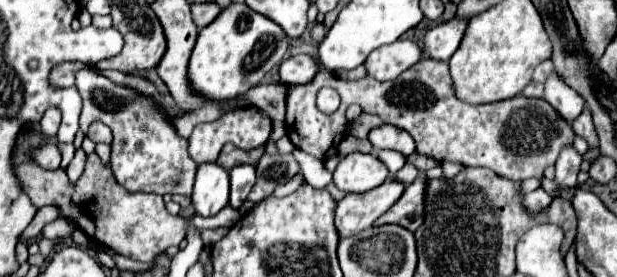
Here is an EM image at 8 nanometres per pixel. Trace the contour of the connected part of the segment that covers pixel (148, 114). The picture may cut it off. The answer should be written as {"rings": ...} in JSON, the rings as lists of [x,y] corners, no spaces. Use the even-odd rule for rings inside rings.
{"rings":[[[81,70],[77,74],[77,82],[75,86],[79,88],[79,94],[83,96],[83,110],[81,110],[81,130],[87,132],[87,126],[95,120],[101,118],[101,122],[105,122],[111,130],[113,130],[113,144],[111,144],[111,168],[115,172],[117,182],[121,182],[121,186],[125,186],[131,192],[153,192],[153,194],[181,194],[191,198],[191,190],[193,190],[193,182],[195,182],[195,172],[197,172],[197,164],[195,160],[189,156],[189,142],[185,138],[181,138],[175,130],[175,126],[171,124],[171,118],[161,110],[161,106],[145,96],[139,94],[137,90],[131,90],[127,86],[115,84],[109,78],[101,78],[97,72],[93,70]]]}

